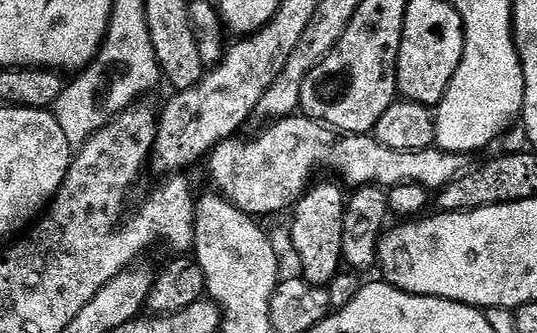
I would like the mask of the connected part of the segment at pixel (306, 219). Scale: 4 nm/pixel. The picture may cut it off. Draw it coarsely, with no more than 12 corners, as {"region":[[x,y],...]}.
{"region":[[309,186],[291,208],[299,274],[327,287],[341,274],[346,191]]}

